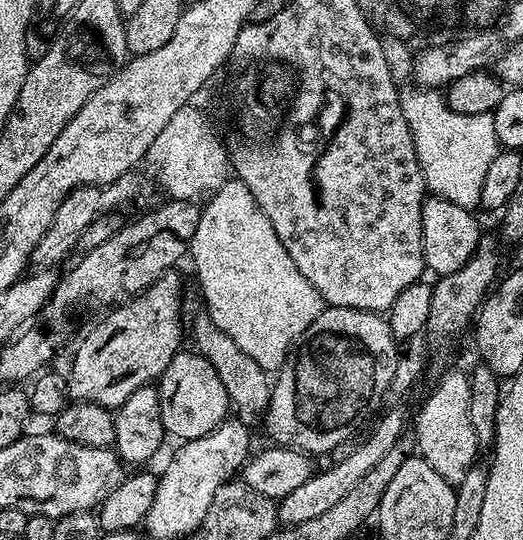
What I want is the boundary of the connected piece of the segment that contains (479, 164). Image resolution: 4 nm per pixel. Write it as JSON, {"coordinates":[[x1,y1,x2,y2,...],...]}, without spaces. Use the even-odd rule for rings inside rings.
{"coordinates":[[435,89,404,90,399,96,401,113,405,113,405,121,409,125,409,133,413,133,413,145,417,149,417,161,423,170,423,180,427,182,427,190,432,196,453,201,453,205,461,205,468,209,479,207,481,197,481,181,485,181,485,172,489,170,489,161,493,161,496,151,500,150,497,133,493,133,493,114,466,115,453,113,440,92]]}

